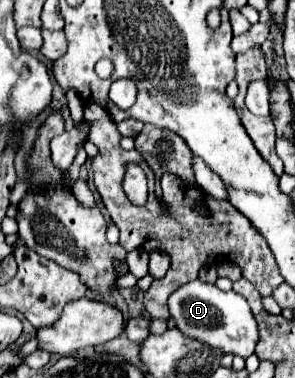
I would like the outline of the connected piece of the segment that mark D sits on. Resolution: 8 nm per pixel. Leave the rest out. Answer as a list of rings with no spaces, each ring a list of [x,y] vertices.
[[[197,278],[183,287],[179,287],[169,297],[171,317],[177,321],[177,327],[211,347],[221,349],[223,353],[233,353],[243,359],[253,355],[257,345],[257,323],[249,309],[249,303],[243,295],[235,291],[221,291],[217,285],[203,283]]]

